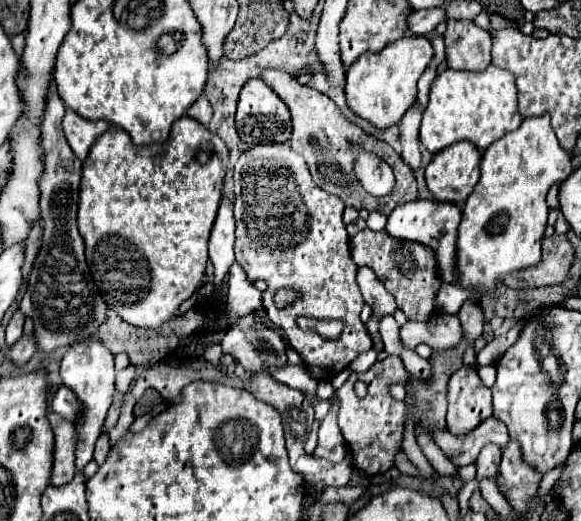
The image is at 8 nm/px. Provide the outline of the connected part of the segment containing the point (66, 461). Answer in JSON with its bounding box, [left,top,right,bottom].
[48,411,78,487]

